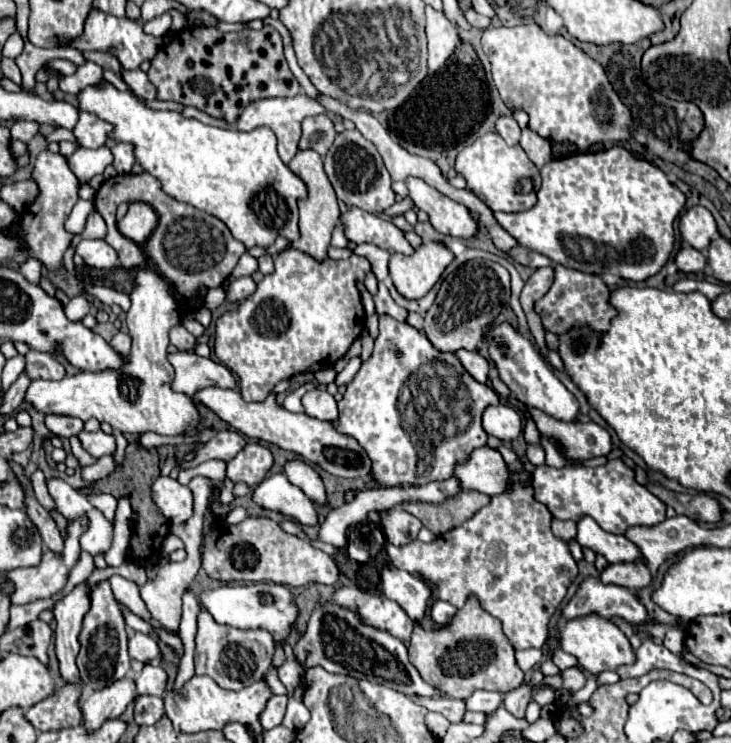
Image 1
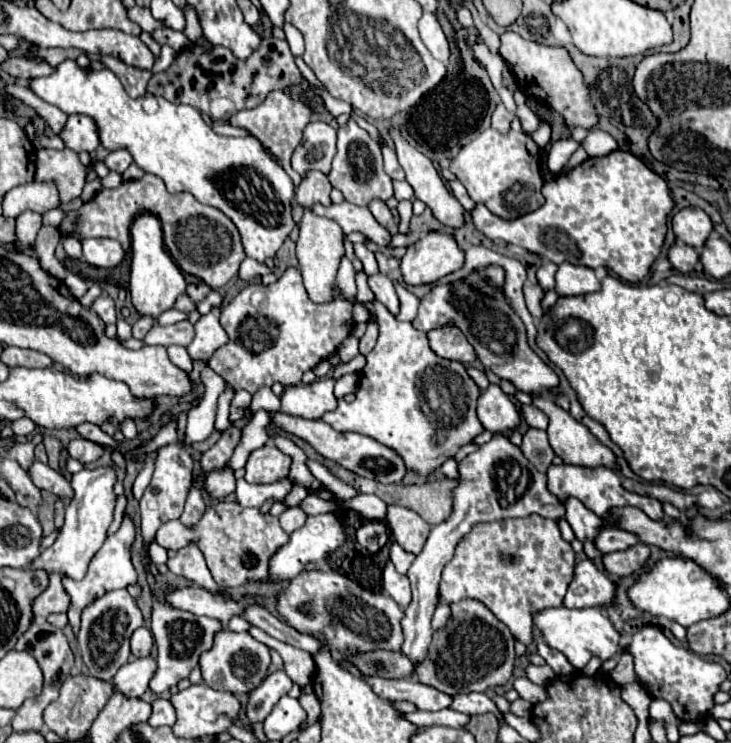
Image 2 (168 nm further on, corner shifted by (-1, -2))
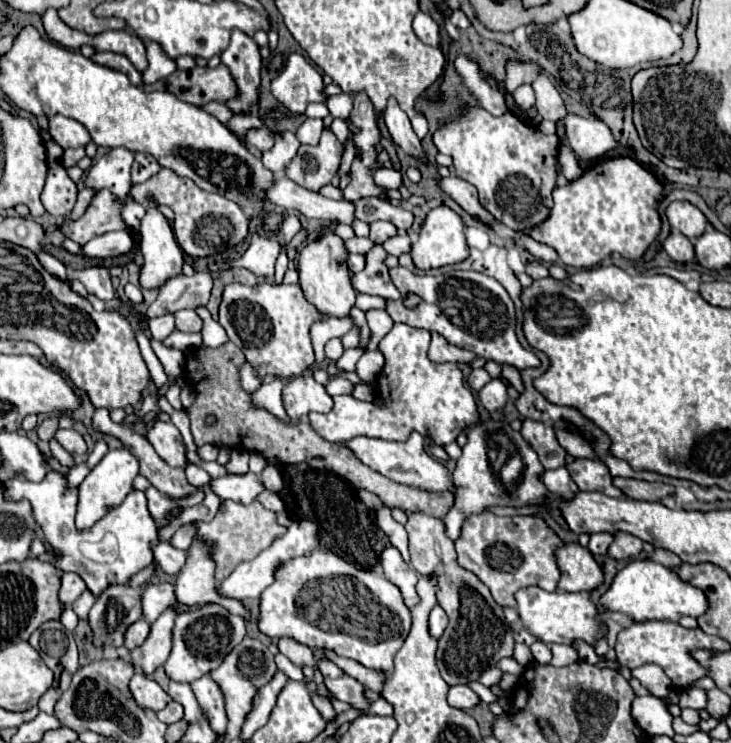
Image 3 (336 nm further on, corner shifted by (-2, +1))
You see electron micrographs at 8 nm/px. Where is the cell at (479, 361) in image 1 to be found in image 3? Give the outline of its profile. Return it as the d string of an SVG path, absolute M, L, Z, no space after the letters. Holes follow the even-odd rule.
M479 368L479 370L473 370L471 374L469 374L469 378L467 378L467 382L469 382L469 386L471 386L471 390L481 390L487 382L491 380L491 376L487 374L487 370L483 370L483 368Z

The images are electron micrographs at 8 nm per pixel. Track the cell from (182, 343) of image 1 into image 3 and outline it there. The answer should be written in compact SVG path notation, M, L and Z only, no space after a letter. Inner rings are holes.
M179 310L175 312L175 326L179 332L199 332L201 330L201 318L195 314L195 310Z

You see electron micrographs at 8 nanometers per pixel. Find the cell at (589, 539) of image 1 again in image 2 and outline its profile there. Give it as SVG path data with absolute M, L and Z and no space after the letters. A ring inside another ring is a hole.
M568 497L566 501L562 501L562 505L566 509L566 521L570 523L576 537L580 541L586 541L586 539L594 541L594 537L602 529L600 517L596 513L592 513L590 509L586 509L576 497Z

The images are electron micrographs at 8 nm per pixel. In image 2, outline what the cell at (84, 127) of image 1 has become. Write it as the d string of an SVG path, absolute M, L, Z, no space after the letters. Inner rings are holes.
M70 115L68 117L68 121L60 133L60 139L64 141L64 145L68 149L72 149L76 153L94 151L100 145L94 119L82 117L82 115Z

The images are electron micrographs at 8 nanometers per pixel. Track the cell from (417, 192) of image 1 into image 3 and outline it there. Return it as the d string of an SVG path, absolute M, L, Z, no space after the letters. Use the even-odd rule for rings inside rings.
M393 98L385 108L385 126L387 126L389 134L391 134L393 144L397 144L405 154L417 158L421 164L427 160L427 156L425 156L425 152L421 148L421 140L413 132L407 114L397 106L397 102Z

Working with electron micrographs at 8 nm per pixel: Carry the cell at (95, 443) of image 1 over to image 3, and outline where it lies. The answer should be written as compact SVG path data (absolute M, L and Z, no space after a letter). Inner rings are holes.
M57 430L55 438L69 454L87 454L87 444L75 430Z

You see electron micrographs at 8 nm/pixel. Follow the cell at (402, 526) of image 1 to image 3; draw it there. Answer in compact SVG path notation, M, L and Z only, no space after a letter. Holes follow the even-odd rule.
M413 512L409 514L405 530L409 534L411 566L419 574L437 574L439 578L437 602L449 616L449 624L443 636L439 638L437 648L437 668L441 672L441 678L449 686L475 682L487 668L497 666L501 658L513 656L515 646L513 630L505 620L503 608L491 598L491 592L487 590L487 586L483 586L483 582L479 582L479 578L475 578L475 574L455 566L453 542L445 536L443 522L439 518L427 516L423 512Z

